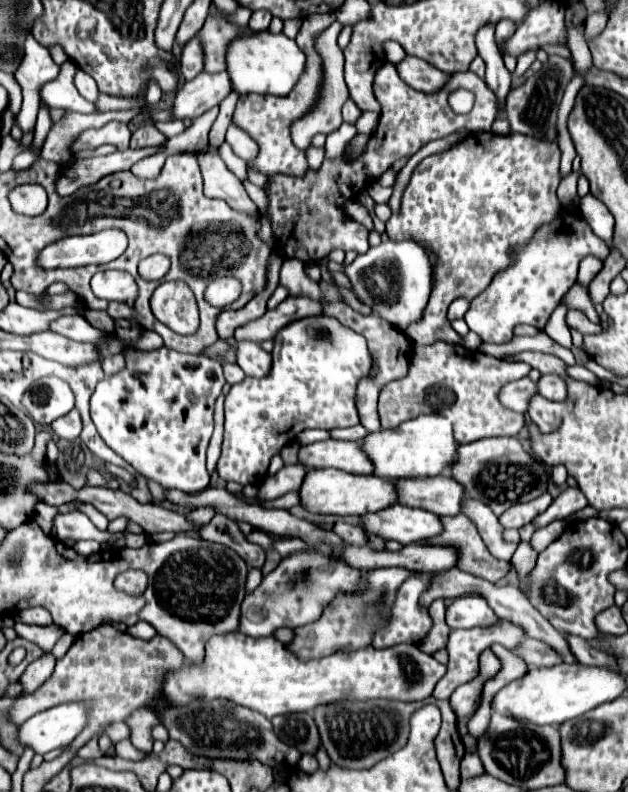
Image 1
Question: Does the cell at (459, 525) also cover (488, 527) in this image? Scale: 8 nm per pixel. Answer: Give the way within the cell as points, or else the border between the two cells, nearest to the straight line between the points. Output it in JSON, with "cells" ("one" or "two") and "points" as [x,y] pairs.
{"cells":"two","points":[[462,515],[467,515],[471,520],[475,521],[481,538],[486,542],[487,548],[493,556],[498,558],[498,560],[510,561]]}

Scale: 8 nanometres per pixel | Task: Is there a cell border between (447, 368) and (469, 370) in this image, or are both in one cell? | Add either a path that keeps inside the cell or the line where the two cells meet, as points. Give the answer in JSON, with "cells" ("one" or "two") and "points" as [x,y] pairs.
{"cells":"one","points":[[458,366]]}

